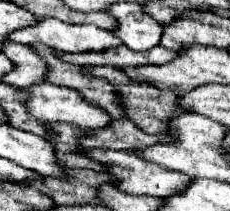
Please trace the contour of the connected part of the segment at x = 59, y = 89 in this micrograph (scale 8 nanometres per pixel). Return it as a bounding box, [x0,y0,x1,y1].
[23,82,111,130]

